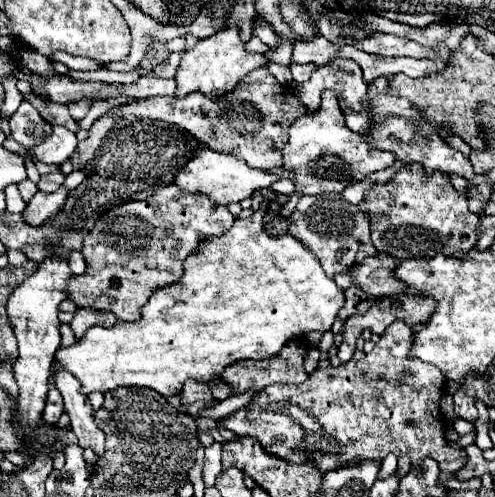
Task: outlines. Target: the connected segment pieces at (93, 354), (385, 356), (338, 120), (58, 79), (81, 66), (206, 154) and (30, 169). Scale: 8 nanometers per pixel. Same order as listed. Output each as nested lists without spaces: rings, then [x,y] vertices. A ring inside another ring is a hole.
[[[264,199],[260,209],[256,213],[252,213],[248,219],[236,219],[232,229],[228,229],[224,235],[220,237],[212,237],[212,239],[206,239],[202,241],[200,249],[196,255],[190,255],[186,261],[184,261],[184,275],[182,279],[172,285],[172,287],[164,287],[164,289],[158,289],[150,299],[148,303],[142,307],[142,319],[140,321],[134,321],[134,323],[116,323],[112,329],[104,329],[104,327],[90,327],[86,331],[86,335],[76,341],[76,345],[72,347],[60,347],[56,357],[54,357],[54,363],[56,367],[64,367],[66,371],[70,371],[74,377],[80,379],[82,383],[82,391],[88,395],[92,391],[100,391],[100,393],[106,393],[106,391],[112,391],[116,387],[150,387],[162,395],[178,395],[178,391],[182,389],[184,381],[186,379],[196,379],[196,381],[202,381],[202,383],[208,383],[216,377],[222,375],[222,371],[230,365],[230,363],[236,363],[240,359],[270,359],[272,355],[276,355],[286,341],[294,339],[294,337],[302,337],[302,335],[308,335],[310,331],[318,331],[318,333],[326,333],[332,329],[340,309],[344,307],[344,289],[340,289],[334,279],[330,279],[328,275],[324,275],[324,269],[320,267],[320,261],[316,259],[316,255],[312,255],[312,251],[308,251],[308,247],[304,247],[304,243],[300,243],[300,239],[294,239],[292,235],[284,233],[284,235],[268,235],[268,231],[264,229],[264,223],[262,223],[262,217],[268,213],[268,201]]]
[[[396,321],[382,333],[372,353],[368,353],[364,359],[352,359],[348,363],[342,363],[340,367],[328,365],[316,369],[302,385],[274,383],[262,389],[250,405],[224,417],[224,427],[240,437],[256,437],[268,453],[286,461],[314,461],[322,473],[344,463],[360,463],[364,459],[382,461],[388,453],[408,453],[412,459],[412,467],[420,467],[424,457],[432,457],[436,461],[452,461],[464,457],[464,451],[446,447],[444,439],[444,419],[438,403],[444,393],[446,379],[444,375],[440,375],[438,367],[432,367],[432,363],[412,359],[412,331],[414,329],[410,329],[406,323]]]
[[[324,91],[322,105],[314,113],[306,113],[300,119],[296,119],[290,127],[288,143],[284,145],[284,167],[292,169],[296,173],[296,191],[290,197],[290,201],[280,209],[282,217],[288,217],[296,209],[296,199],[302,195],[316,195],[316,193],[340,193],[348,185],[354,185],[362,179],[366,179],[370,173],[392,167],[394,159],[388,155],[388,151],[380,151],[378,147],[372,147],[368,139],[364,139],[360,133],[354,133],[344,123],[344,113],[340,109],[340,103],[336,99],[334,91]],[[324,153],[340,157],[342,173],[322,173],[320,159]]]
[[[56,75],[50,81],[46,81],[46,93],[54,103],[74,103],[86,99],[88,103],[94,103],[108,83],[74,83],[68,79],[68,75]]]
[[[63,51],[54,53],[49,59],[63,63],[72,71],[94,71],[94,69],[98,69],[98,63],[96,63],[94,59],[88,59],[88,57],[74,57],[74,55],[68,55],[68,53]]]
[[[202,149],[196,153],[196,157],[186,163],[186,167],[182,167],[174,179],[174,183],[184,189],[184,191],[200,191],[204,195],[208,195],[214,203],[220,205],[228,205],[228,203],[238,203],[242,199],[248,199],[256,189],[264,189],[270,187],[272,183],[276,183],[280,177],[268,171],[260,171],[260,169],[252,169],[248,167],[240,157],[236,155],[222,155],[216,153],[212,149]]]
[[[16,152],[16,153],[18,153],[18,155],[20,155],[26,163],[27,178],[30,179],[35,184],[37,184],[40,180],[40,174],[36,169],[35,164],[32,162],[31,158],[29,157],[28,152]]]

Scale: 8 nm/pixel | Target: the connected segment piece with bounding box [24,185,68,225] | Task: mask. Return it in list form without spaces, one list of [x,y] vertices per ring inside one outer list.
[[[60,185],[60,189],[54,193],[38,191],[26,207],[24,221],[32,223],[32,225],[40,225],[40,223],[48,221],[52,215],[56,215],[60,211],[66,195],[68,195],[68,189],[64,185]]]

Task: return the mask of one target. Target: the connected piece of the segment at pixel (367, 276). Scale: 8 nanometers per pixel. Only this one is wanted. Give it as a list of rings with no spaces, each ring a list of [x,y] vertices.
[[[392,255],[366,257],[350,271],[350,275],[352,279],[358,281],[358,287],[362,291],[366,291],[376,299],[384,295],[398,295],[408,289],[408,285],[394,275],[396,267],[398,267],[398,259]]]

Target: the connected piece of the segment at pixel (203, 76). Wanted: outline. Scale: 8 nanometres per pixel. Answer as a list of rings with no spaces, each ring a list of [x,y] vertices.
[[[230,25],[220,29],[218,33],[200,39],[194,49],[184,51],[182,59],[180,59],[180,67],[176,73],[176,83],[178,83],[178,93],[176,97],[184,97],[192,91],[202,91],[204,95],[224,95],[230,93],[246,73],[266,65],[268,59],[262,53],[250,53],[246,51],[246,43],[240,37],[240,27],[238,25]]]

